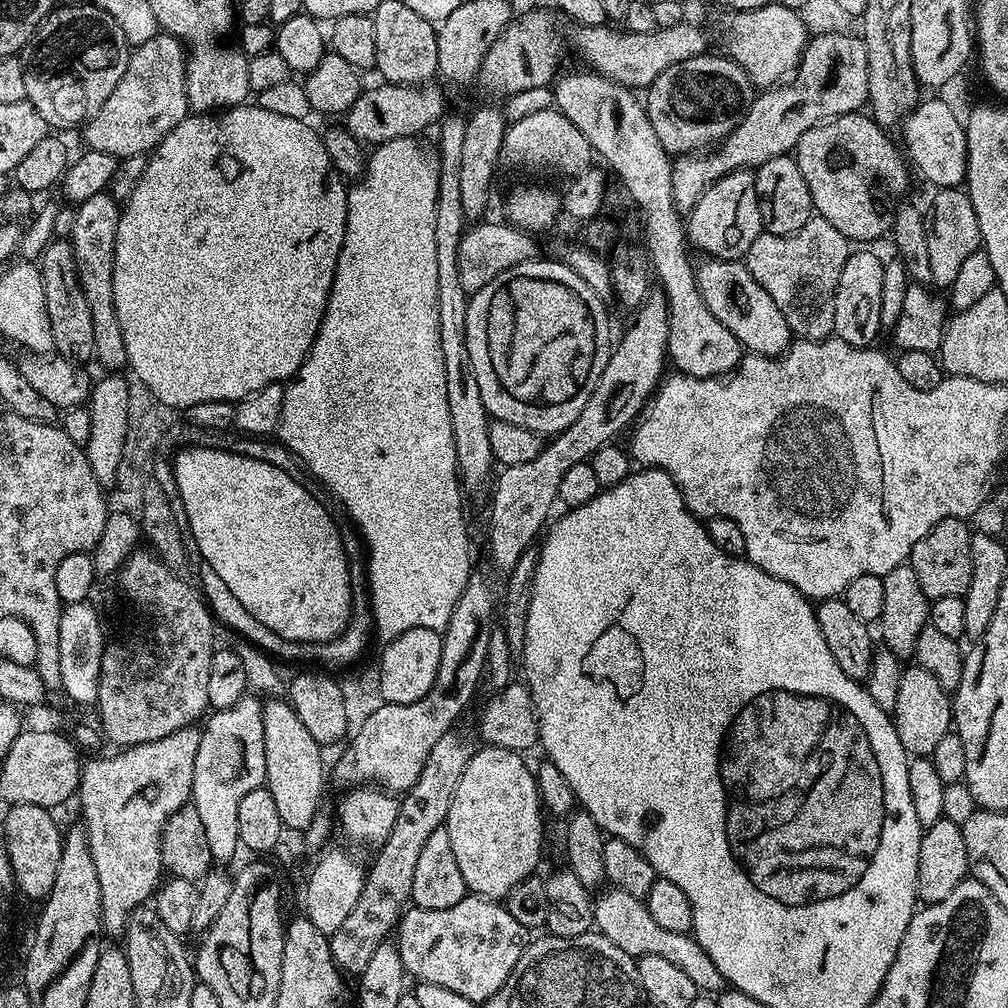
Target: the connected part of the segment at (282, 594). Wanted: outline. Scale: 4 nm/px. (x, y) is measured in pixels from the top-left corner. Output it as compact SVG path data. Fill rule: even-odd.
M181 447L175 453L172 468L177 492L185 506L185 516L188 519L192 544L200 551L199 559L203 563L209 564L217 572L218 578L222 578L222 582L226 582L226 587L234 593L234 598L238 598L238 602L242 602L242 606L246 606L246 610L250 610L250 614L254 614L254 618L258 618L258 622L262 622L262 626L274 630L274 634L278 634L282 638L303 644L321 644L343 634L348 619L352 616L350 570L348 569L348 556L344 552L346 540L343 535L340 537L340 532L336 529L331 514L324 509L323 502L311 492L311 487L300 484L290 474L286 474L286 470L282 470L270 462L243 456L234 450L223 448Z

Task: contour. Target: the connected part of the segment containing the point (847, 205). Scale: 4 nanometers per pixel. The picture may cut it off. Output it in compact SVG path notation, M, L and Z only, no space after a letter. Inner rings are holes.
M858 111L835 116L833 120L806 130L796 143L794 159L798 170L802 170L802 178L806 178L815 215L830 222L830 226L834 226L834 230L841 232L849 242L887 237L892 232L894 206L908 196L910 164L905 153L896 149L895 142L888 136L891 135L871 115Z

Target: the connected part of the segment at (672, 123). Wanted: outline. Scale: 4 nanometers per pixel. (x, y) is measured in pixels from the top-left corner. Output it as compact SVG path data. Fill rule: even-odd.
M723 54L712 55L686 58L686 62L670 66L670 70L662 70L646 90L650 126L654 126L658 142L673 157L719 145L746 118L756 101L758 92L746 70Z

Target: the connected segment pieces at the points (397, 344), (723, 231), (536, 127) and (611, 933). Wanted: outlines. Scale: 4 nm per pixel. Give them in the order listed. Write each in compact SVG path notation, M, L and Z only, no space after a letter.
M403 136L375 145L367 157L364 175L353 183L356 185L348 188L346 234L338 254L328 305L304 365L287 381L278 429L279 443L344 503L345 510L360 527L358 532L366 545L374 632L384 642L411 628L444 629L450 622L450 614L454 614L454 606L458 606L458 598L462 598L462 590L466 590L468 579L474 575L472 548L468 545L468 524L464 521L465 497L462 495L460 474L456 470L454 430L450 430L450 406L446 403L446 366L442 366L442 346L438 342L438 249L434 247L434 218L440 165L435 155L427 156L416 143L413 137Z
M741 170L726 174L704 191L702 198L687 213L686 240L693 249L701 248L705 257L740 260L747 257L750 246L754 246L754 238L760 236L763 227L755 175Z
M555 107L538 110L537 113L527 115L526 118L511 121L505 129L501 161L506 166L508 164L516 168L528 168L530 170L558 170L566 173L566 176L573 176L591 167L593 158L594 153L589 139L582 133L582 130L579 130L578 126L574 125L574 122L570 122Z
M610 888L600 895L593 903L593 923L597 931L613 942L614 946L636 959L649 955L668 959L678 969L685 971L696 988L703 993L716 994L725 987L726 981L722 978L721 971L711 961L710 956L702 950L701 944L694 936L689 933L671 933L670 930L663 929L650 916L646 902L626 894L625 891Z

